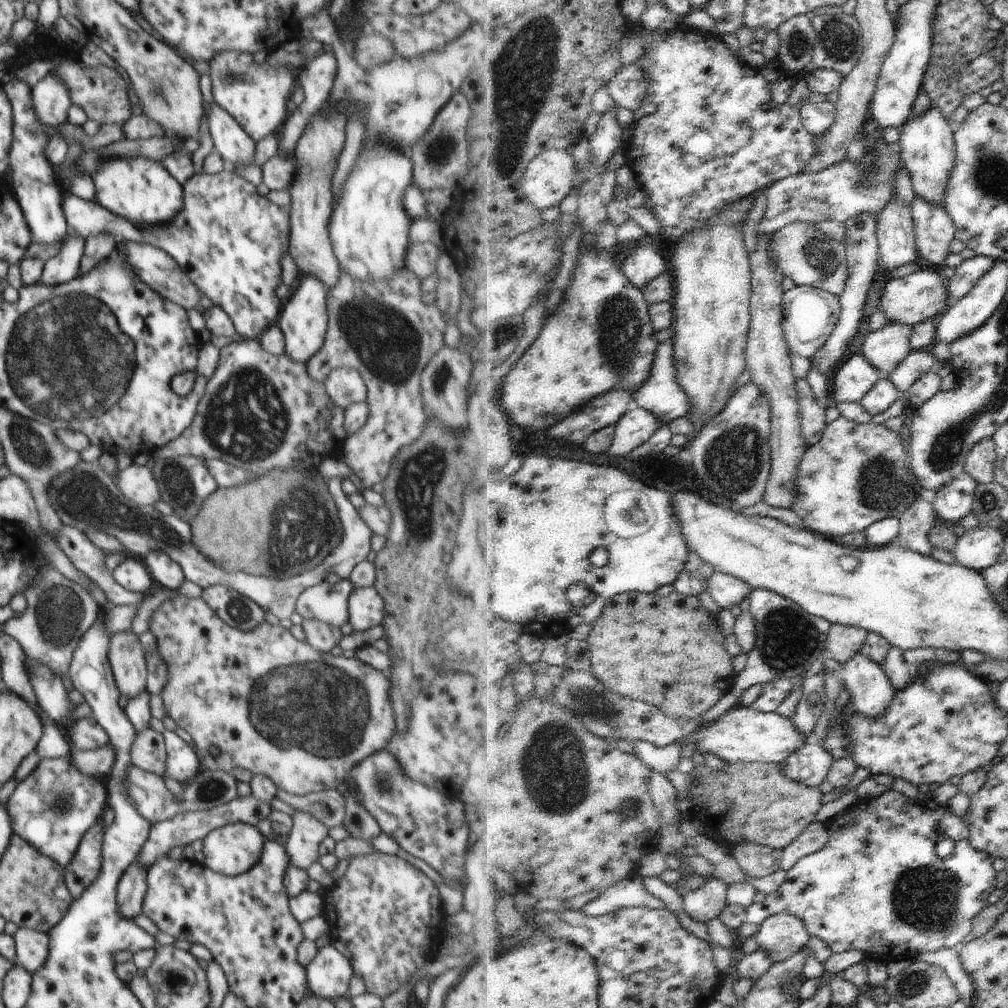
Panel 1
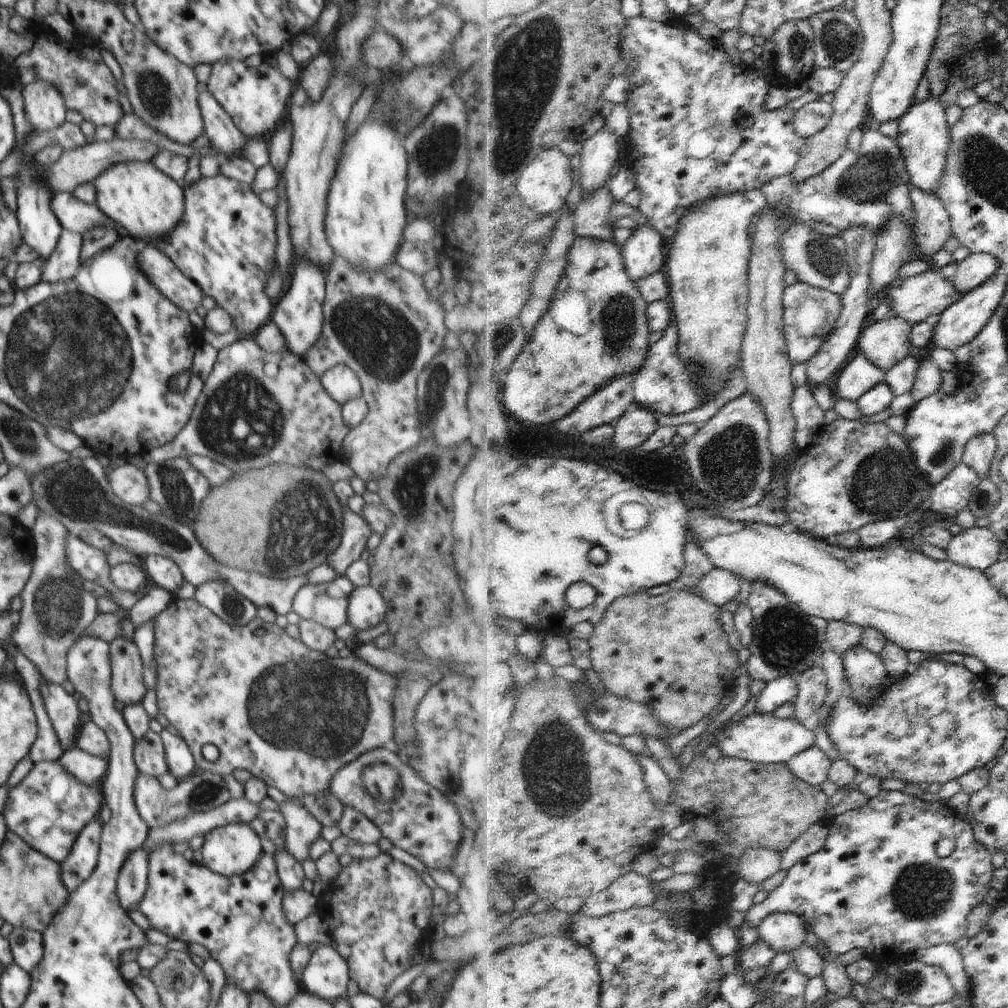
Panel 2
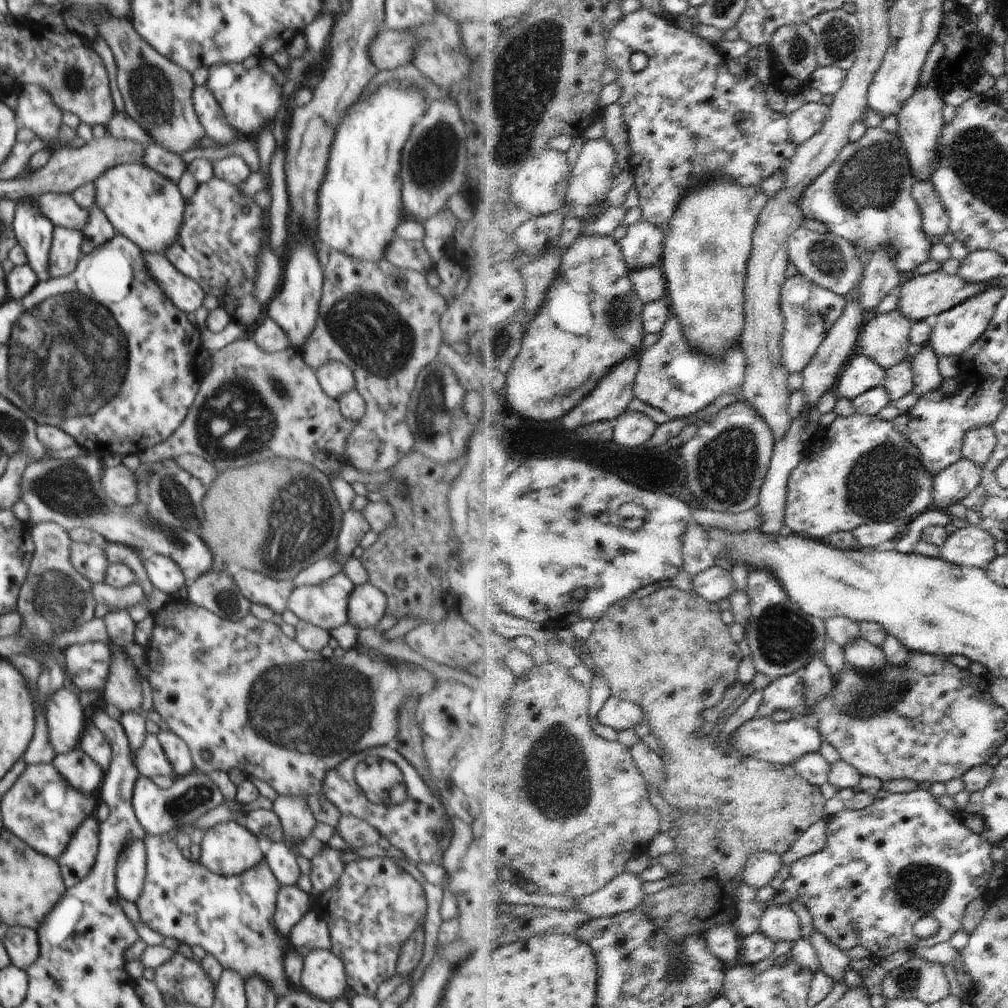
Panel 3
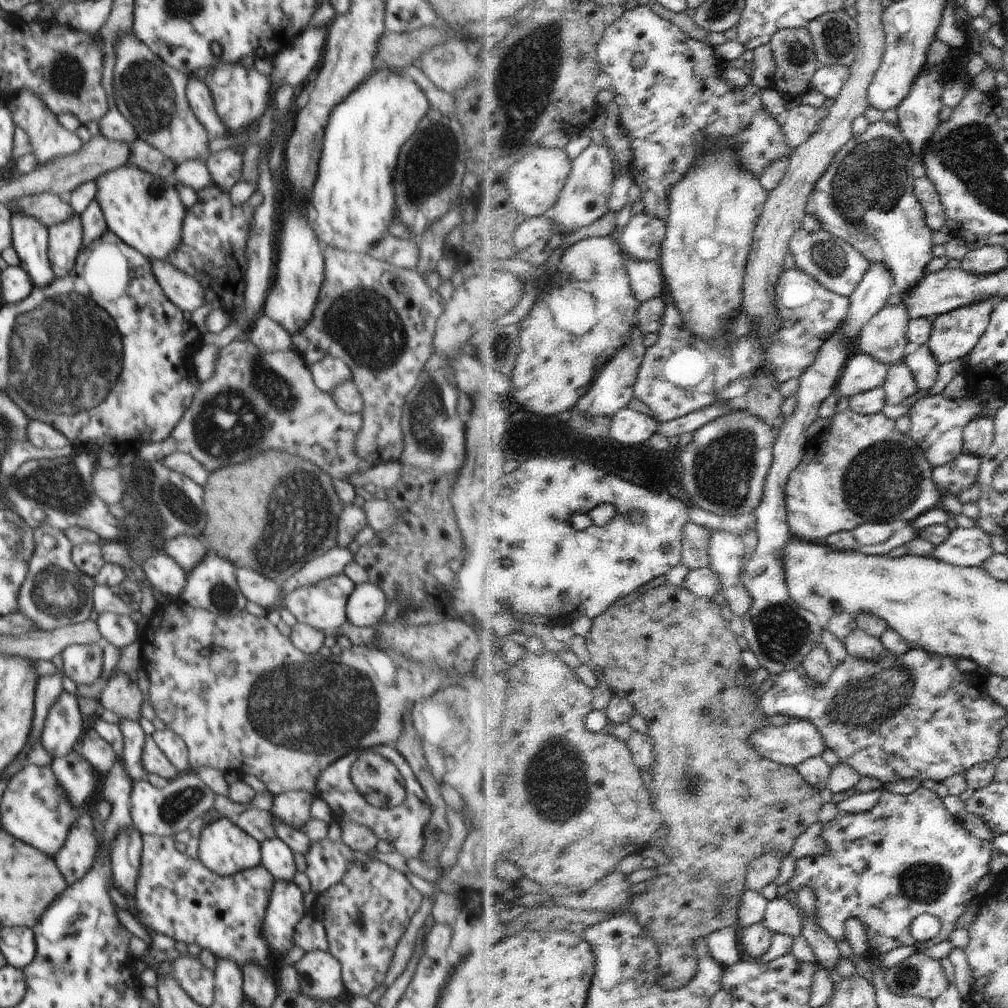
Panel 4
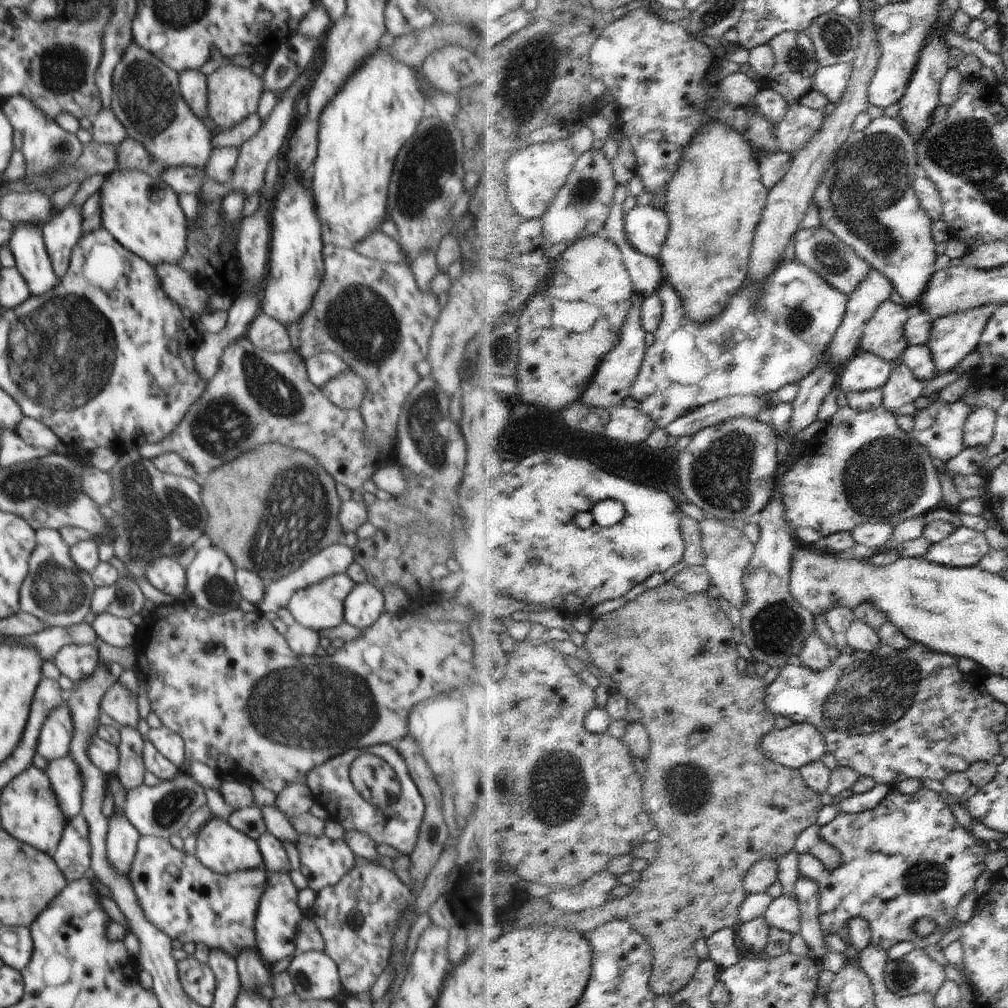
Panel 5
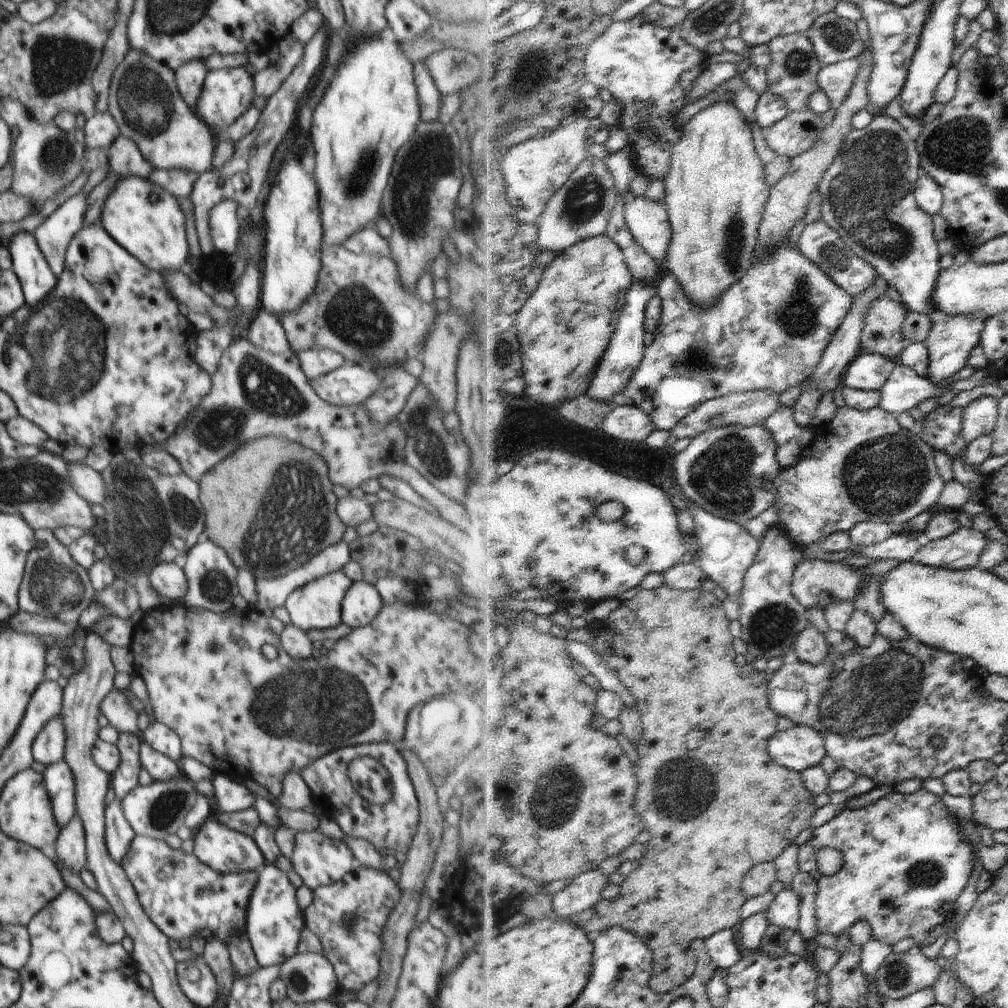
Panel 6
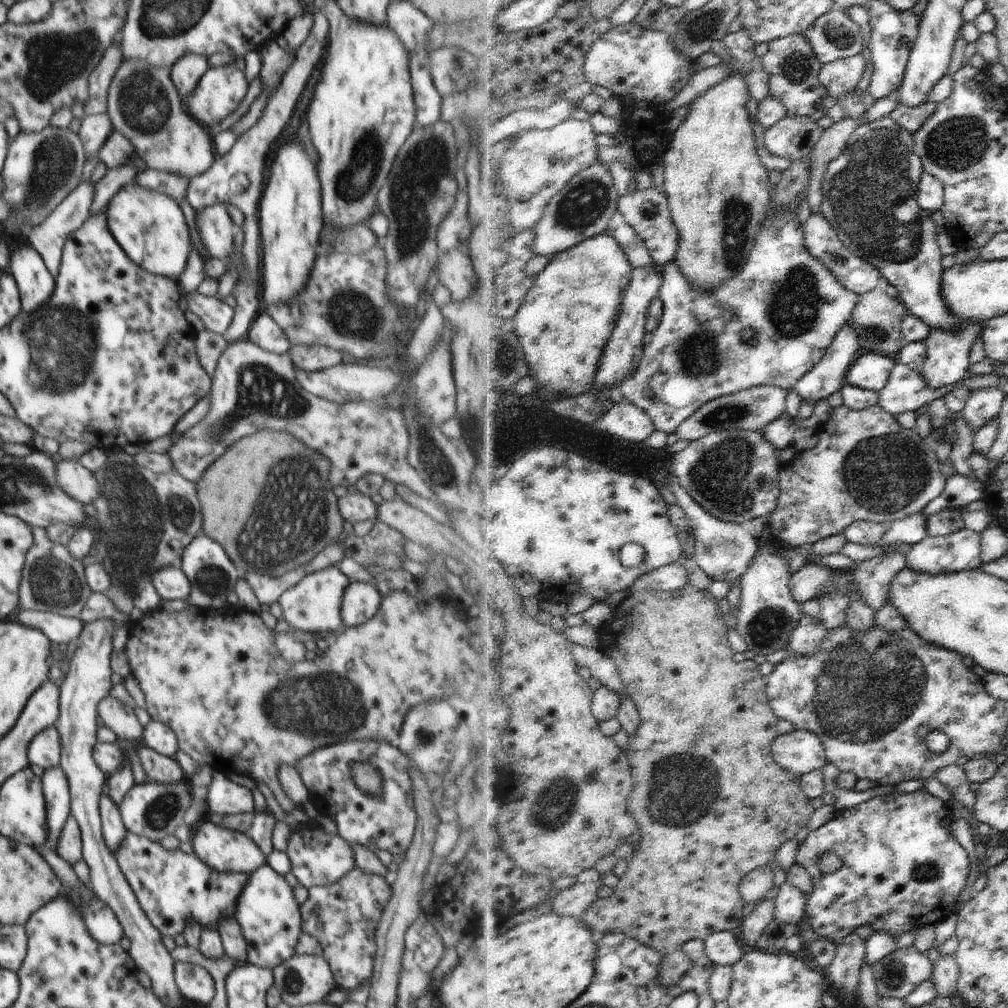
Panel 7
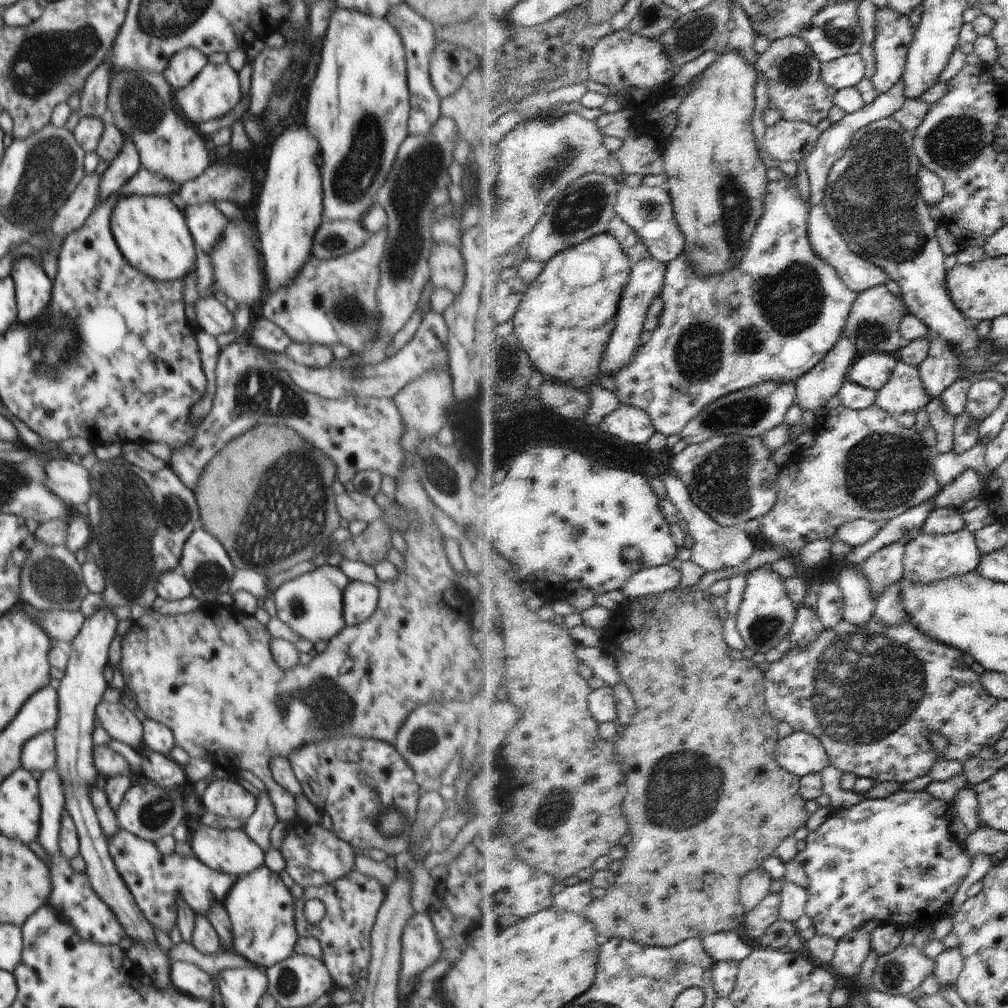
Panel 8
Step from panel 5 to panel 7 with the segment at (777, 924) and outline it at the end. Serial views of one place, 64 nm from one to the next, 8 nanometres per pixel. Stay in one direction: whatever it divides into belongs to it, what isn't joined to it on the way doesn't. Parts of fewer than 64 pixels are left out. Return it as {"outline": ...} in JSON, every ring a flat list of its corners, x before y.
{"outline":[[787,881,776,899,776,919,800,927,808,914,809,895]]}

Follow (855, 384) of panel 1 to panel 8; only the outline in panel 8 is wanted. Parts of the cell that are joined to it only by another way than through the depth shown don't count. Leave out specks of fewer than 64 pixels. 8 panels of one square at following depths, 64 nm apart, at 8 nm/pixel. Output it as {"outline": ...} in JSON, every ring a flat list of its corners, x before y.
{"outline":[[888,353,862,354,852,365,849,379,869,389,881,391,901,363,898,355]]}

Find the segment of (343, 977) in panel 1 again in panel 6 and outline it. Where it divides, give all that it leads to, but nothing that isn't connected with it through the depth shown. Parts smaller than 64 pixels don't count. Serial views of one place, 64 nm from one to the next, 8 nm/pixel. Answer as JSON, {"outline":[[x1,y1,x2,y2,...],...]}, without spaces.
{"outline":[[297,953,280,965,279,979,294,1004,326,1001,341,990,334,968,323,954]]}

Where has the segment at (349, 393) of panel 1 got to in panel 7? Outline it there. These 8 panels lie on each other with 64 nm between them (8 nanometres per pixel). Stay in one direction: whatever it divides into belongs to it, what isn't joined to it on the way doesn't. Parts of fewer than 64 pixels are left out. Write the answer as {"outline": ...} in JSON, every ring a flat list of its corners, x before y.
{"outline":[[325,345,291,346,290,360,295,367,308,372,317,372,343,363,340,351]]}

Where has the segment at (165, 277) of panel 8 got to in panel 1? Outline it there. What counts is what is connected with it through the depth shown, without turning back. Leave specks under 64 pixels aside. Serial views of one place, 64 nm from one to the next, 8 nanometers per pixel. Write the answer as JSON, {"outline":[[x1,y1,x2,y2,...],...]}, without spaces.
{"outline":[[143,156,108,157,97,166,91,177,96,189,95,200,141,227,170,223,183,207,183,185,160,161]]}

